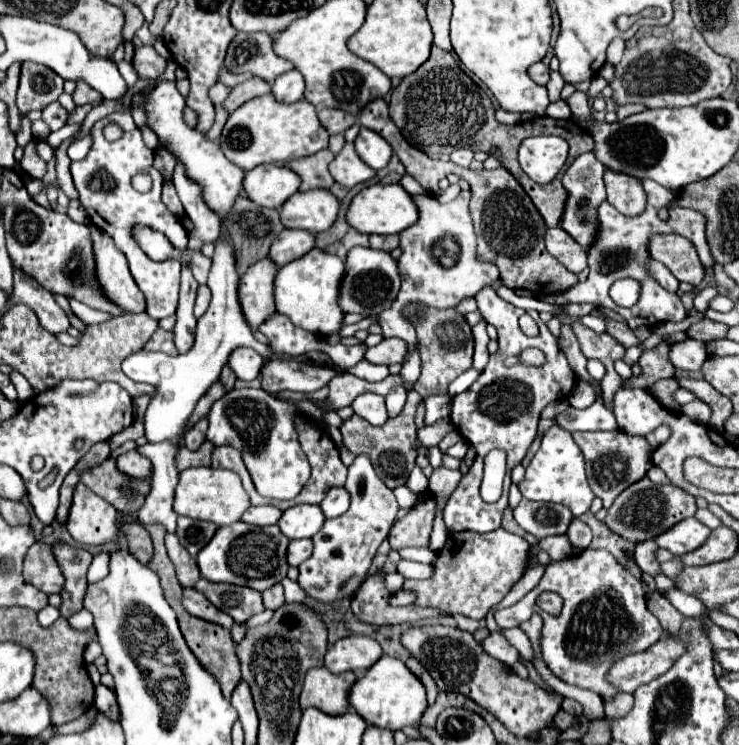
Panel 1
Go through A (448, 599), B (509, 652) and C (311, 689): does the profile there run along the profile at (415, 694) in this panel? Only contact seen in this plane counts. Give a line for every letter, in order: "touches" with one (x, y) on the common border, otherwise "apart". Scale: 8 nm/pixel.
A: apart
B: apart
C: touches (348, 691)

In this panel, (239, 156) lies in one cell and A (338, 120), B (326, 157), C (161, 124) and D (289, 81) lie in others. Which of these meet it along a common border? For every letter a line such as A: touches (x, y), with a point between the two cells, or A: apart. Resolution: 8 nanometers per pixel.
A: touches (321, 124)
B: touches (306, 155)
C: touches (230, 160)
D: touches (283, 102)

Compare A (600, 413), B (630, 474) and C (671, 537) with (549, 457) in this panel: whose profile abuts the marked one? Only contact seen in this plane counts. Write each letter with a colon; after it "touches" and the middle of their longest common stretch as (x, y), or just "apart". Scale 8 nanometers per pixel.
A: touches (563, 428)
B: touches (584, 464)
C: apart

